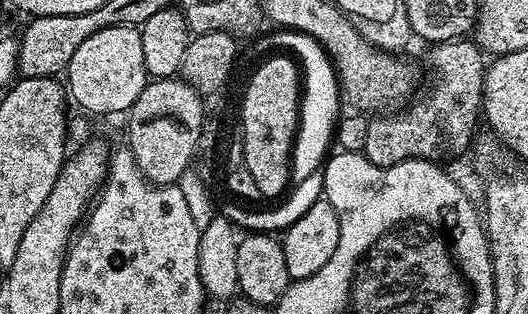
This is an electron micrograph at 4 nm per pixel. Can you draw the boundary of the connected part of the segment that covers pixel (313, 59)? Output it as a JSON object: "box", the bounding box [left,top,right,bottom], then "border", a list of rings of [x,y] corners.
{"box":[291,38,339,181],"border":[[[312,38],[298,40],[301,41],[297,44],[298,57],[296,56],[296,59],[303,69],[303,95],[301,97],[301,118],[297,130],[297,139],[293,142],[291,176],[294,181],[305,180],[316,168],[318,171],[322,167],[323,161],[330,151],[331,141],[335,136],[335,121],[339,116],[339,111],[337,112],[339,77],[325,49]]]}

